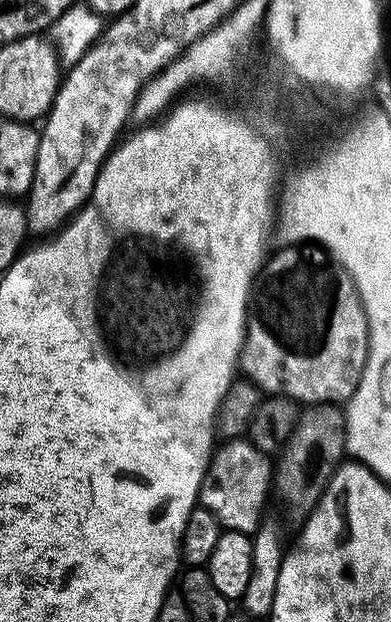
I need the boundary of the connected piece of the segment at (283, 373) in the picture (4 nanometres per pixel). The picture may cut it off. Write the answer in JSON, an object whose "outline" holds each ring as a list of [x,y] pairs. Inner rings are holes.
{"outline":[[[315,242],[287,244],[274,256],[264,263],[261,283],[253,296],[249,335],[241,356],[242,375],[266,393],[290,396],[303,406],[350,401],[367,365],[371,341],[367,312],[353,278],[326,247]]]}

